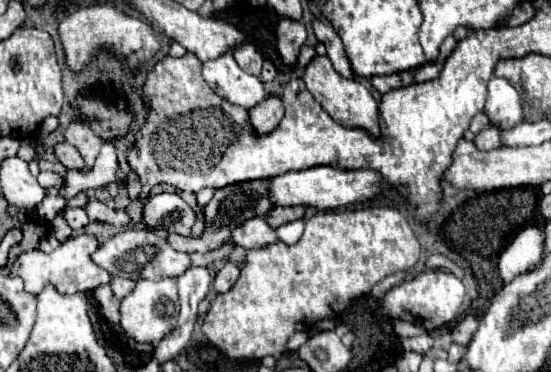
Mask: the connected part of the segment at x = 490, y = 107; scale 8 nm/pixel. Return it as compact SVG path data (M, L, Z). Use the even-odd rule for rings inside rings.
M493 75L489 79L487 91L489 93L483 111L487 113L491 125L499 129L513 129L515 125L525 123L521 93L505 77Z

